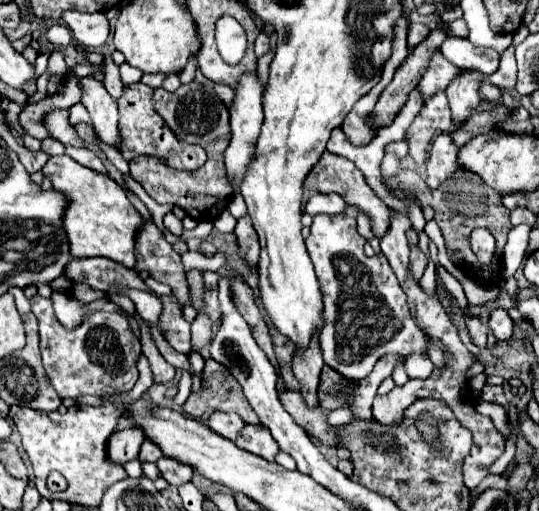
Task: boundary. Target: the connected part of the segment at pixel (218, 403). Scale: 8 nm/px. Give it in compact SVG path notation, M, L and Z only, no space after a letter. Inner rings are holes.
M206 360L206 366L202 370L202 388L190 394L190 398L182 406L182 414L200 418L208 410L236 412L246 424L260 424L260 418L248 406L240 384L232 378L228 368L214 360Z

